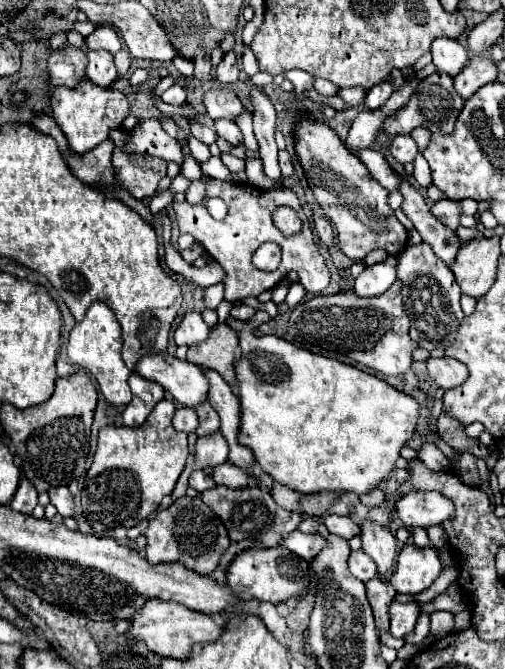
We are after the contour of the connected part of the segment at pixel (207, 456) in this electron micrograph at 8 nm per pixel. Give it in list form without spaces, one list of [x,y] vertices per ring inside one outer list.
[[[216,431],[212,435],[206,435],[206,437],[198,437],[196,455],[194,455],[192,463],[184,467],[176,487],[172,491],[172,499],[178,499],[178,497],[186,495],[186,489],[188,489],[186,483],[188,483],[188,477],[194,471],[200,471],[200,469],[206,469],[206,467],[218,467],[226,461],[228,461],[228,443],[226,443],[226,439],[222,437],[220,431]]]

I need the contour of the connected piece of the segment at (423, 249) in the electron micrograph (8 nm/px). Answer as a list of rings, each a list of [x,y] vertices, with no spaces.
[[[408,245],[398,257],[398,279],[402,281],[404,309],[410,319],[410,337],[422,349],[446,349],[460,329],[464,319],[460,307],[460,287],[442,259],[438,259],[430,245]]]

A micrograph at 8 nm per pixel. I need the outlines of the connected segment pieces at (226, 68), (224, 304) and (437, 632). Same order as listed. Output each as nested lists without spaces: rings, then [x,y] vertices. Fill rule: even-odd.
[[[230,51],[224,55],[220,65],[216,67],[216,81],[220,85],[230,85],[230,83],[238,81],[238,75],[240,75],[240,71],[236,65],[236,55],[234,55],[234,51]]]
[[[223,300],[217,308],[217,314],[218,314],[217,325],[219,325],[220,323],[224,323],[224,321],[228,318],[228,316],[230,316],[230,310],[240,305],[242,305],[240,301],[228,302],[226,300]]]
[[[441,610],[430,613],[430,621],[432,621],[432,625],[430,625],[430,635],[432,635],[434,639],[446,637],[450,631],[453,631],[454,617],[454,614],[450,613],[450,611]]]

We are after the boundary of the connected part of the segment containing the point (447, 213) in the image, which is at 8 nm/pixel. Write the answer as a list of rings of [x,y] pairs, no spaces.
[[[440,199],[438,203],[434,203],[432,207],[432,215],[446,227],[450,229],[456,229],[460,223],[458,223],[458,217],[460,217],[460,207],[456,201],[450,201],[450,199]]]

